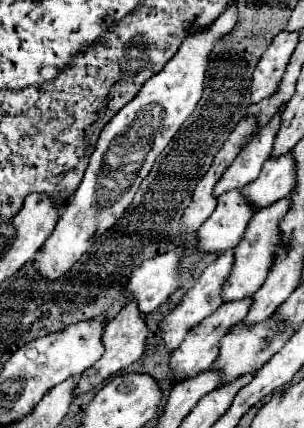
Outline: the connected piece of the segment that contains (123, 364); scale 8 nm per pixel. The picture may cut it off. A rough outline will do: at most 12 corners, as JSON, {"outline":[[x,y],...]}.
{"outline":[[130,302],[102,334],[104,354],[74,394],[128,368],[144,352],[148,328]]}

